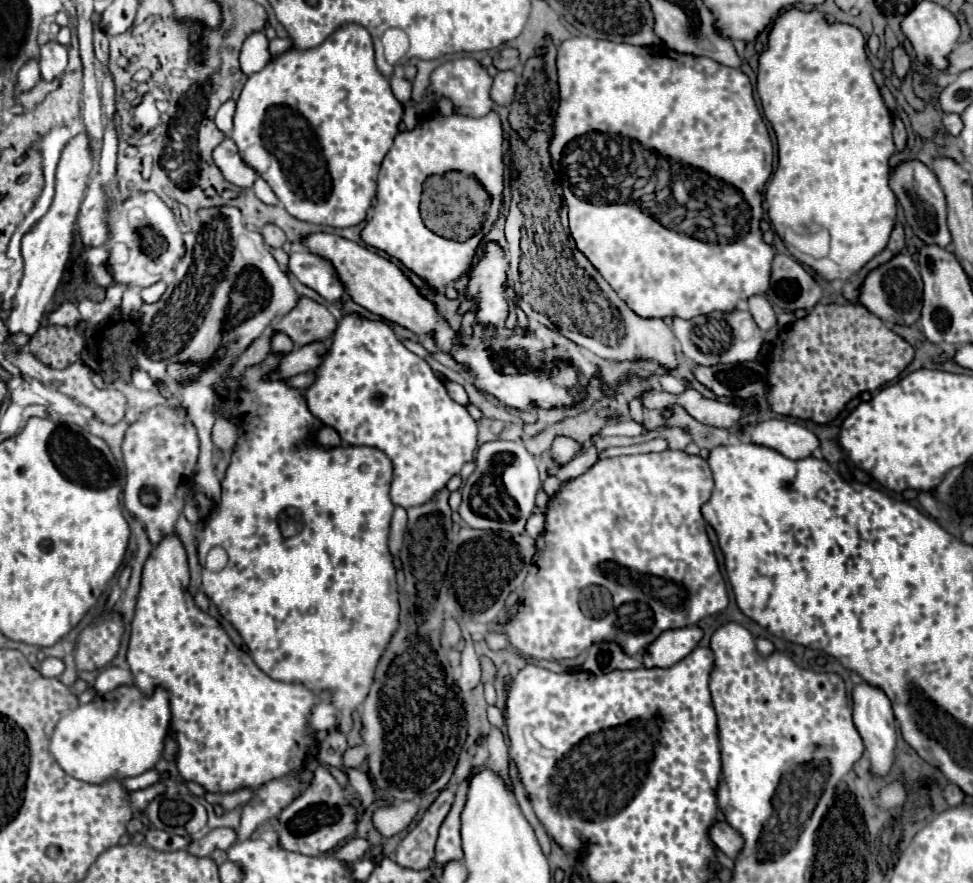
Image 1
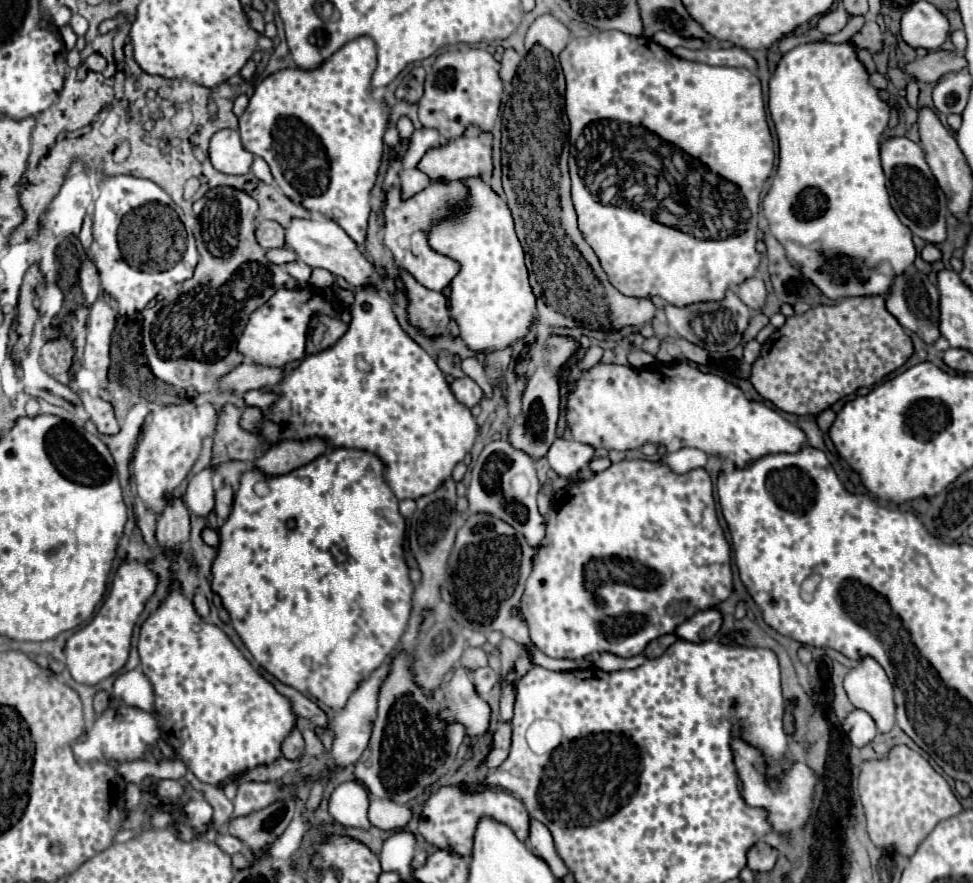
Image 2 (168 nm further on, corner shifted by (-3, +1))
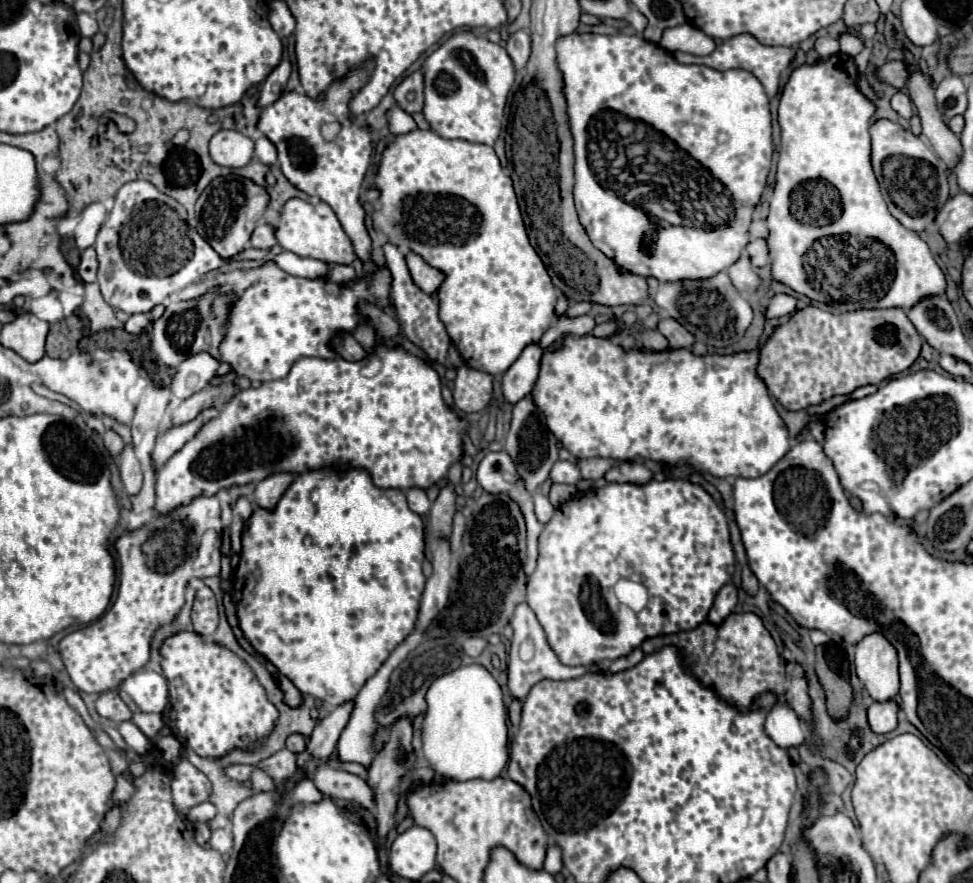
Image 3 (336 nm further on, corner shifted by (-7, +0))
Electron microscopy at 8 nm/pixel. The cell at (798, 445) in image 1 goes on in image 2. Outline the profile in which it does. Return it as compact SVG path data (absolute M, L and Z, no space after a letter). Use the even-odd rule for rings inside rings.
M653 362L647 368L595 364L593 370L581 376L575 392L567 398L565 416L567 424L571 426L573 440L589 444L593 448L603 446L607 450L629 450L629 448L641 448L645 442L653 442L653 444L665 444L667 452L675 452L679 448L691 446L707 454L725 456L733 460L737 468L745 468L751 460L761 458L765 454L777 454L777 452L795 454L807 442L807 436L799 426L787 422L781 414L767 408L765 404L747 400L743 392L731 382L715 374L703 374L697 368L697 364L689 362L681 364Z

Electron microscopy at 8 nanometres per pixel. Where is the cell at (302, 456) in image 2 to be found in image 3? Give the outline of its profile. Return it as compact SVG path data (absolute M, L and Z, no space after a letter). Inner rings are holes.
M277 473L277 475L271 475L263 481L259 481L257 489L255 489L255 505L261 509L267 509L267 511L275 509L275 505L279 503L283 493L291 485L291 481L293 481L291 473Z

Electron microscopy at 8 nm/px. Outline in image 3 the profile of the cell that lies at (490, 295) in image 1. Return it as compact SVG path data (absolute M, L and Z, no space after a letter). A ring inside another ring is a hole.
M415 129L397 135L397 139L385 147L373 177L373 187L379 191L379 209L373 211L373 229L383 233L391 245L423 257L427 265L445 273L445 281L437 289L439 319L459 349L461 359L467 367L489 375L505 373L521 351L537 343L557 319L557 289L527 237L513 181L503 173L495 149L463 139L443 139L433 131Z

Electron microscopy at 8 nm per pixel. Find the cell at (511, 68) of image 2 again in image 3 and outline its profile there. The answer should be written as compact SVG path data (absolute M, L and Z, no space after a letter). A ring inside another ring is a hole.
M523 29L515 31L513 35L509 35L509 41L507 41L505 49L515 63L515 69L523 69L529 55L531 55L531 37L529 37L529 33L523 31Z

